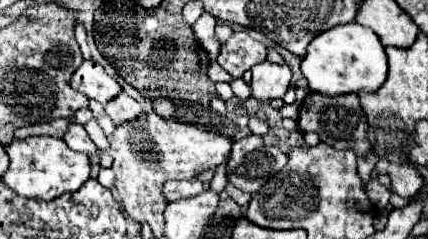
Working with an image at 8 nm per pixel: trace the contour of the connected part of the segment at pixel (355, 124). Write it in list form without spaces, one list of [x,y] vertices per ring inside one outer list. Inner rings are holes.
[[[310,93],[300,107],[298,127],[302,133],[316,131],[320,135],[320,141],[334,147],[334,149],[352,149],[356,155],[364,155],[370,151],[370,141],[366,137],[368,121],[366,121],[366,113],[362,111],[356,93],[338,95],[338,97]]]

